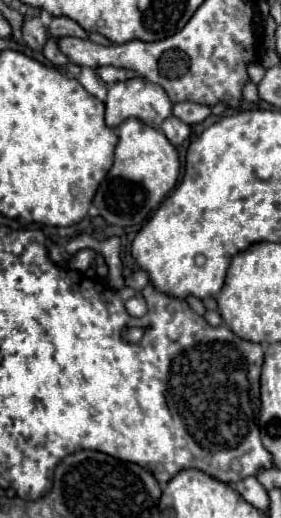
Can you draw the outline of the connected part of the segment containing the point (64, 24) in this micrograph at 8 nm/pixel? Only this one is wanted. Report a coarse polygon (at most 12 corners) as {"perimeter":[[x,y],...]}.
{"perimeter":[[54,18],[48,32],[56,38],[76,36],[88,38],[70,18]]}

